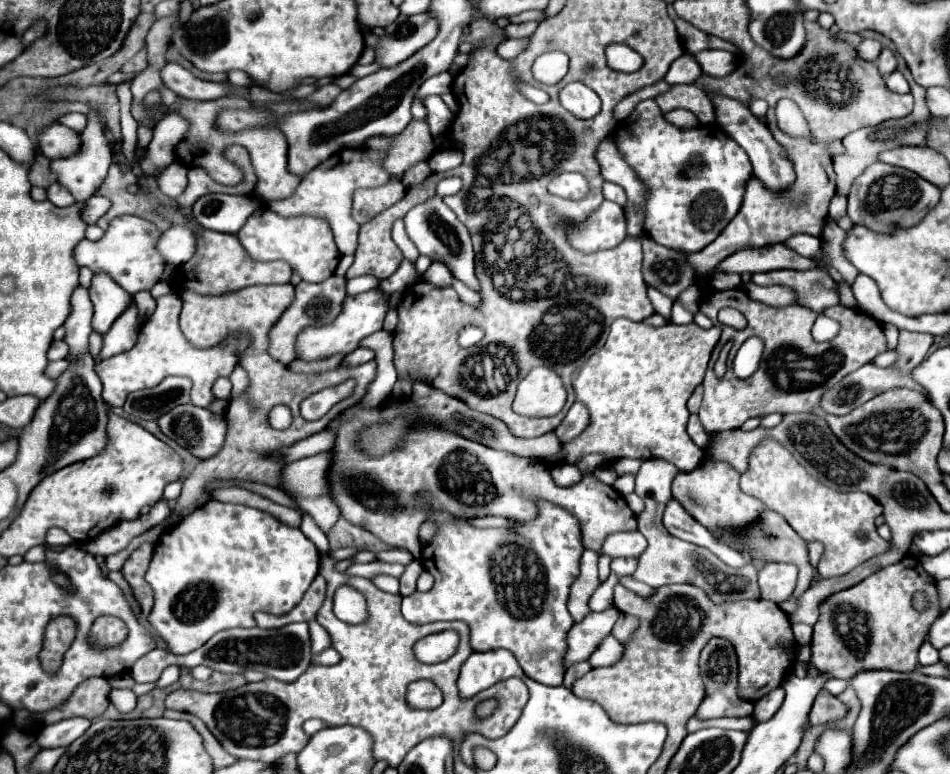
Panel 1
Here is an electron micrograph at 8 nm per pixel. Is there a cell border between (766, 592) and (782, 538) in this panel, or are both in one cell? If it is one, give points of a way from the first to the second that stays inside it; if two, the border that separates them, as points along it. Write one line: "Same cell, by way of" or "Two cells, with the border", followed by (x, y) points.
Two cells, with the border (759, 567), (773, 562), (794, 564), (798, 568), (798, 578), (795, 589), (792, 593), (792, 598)

